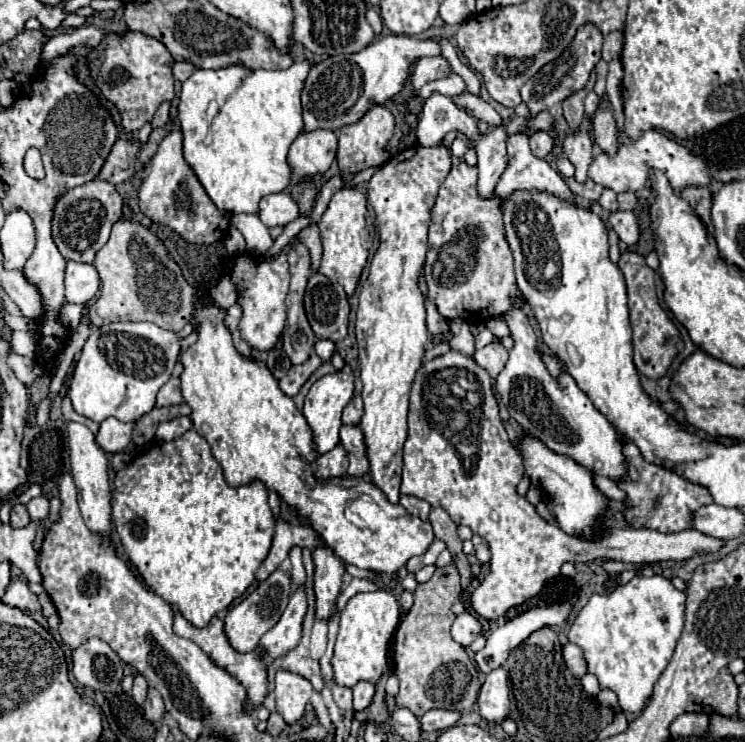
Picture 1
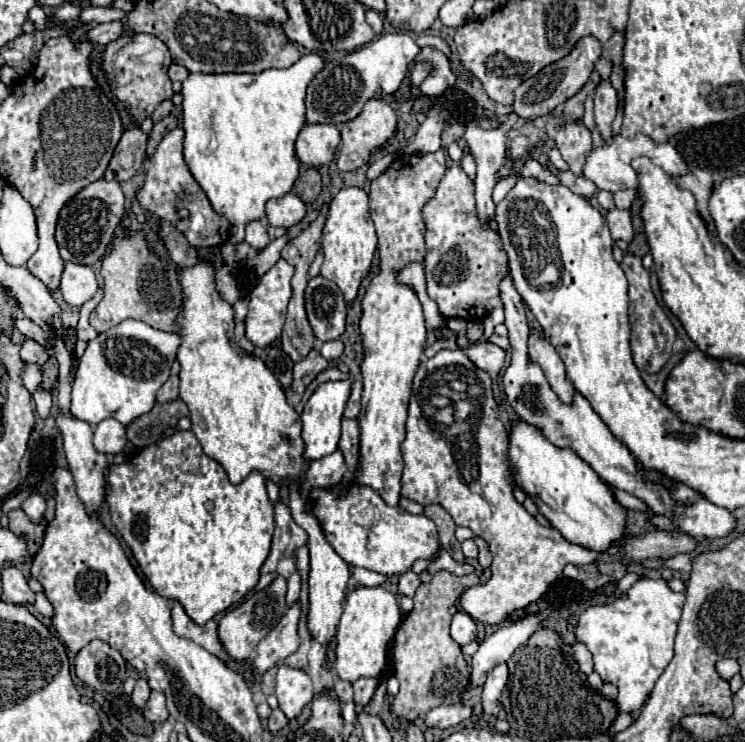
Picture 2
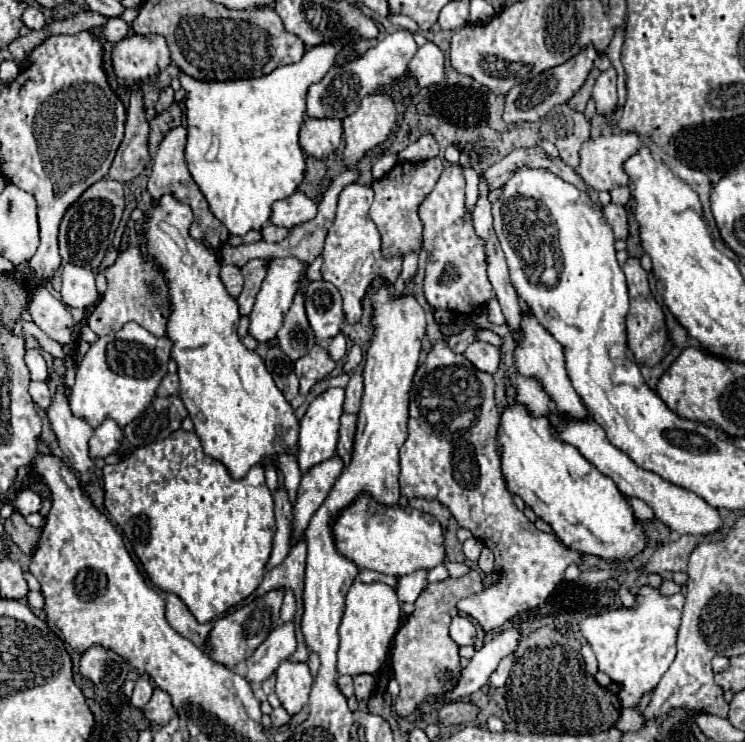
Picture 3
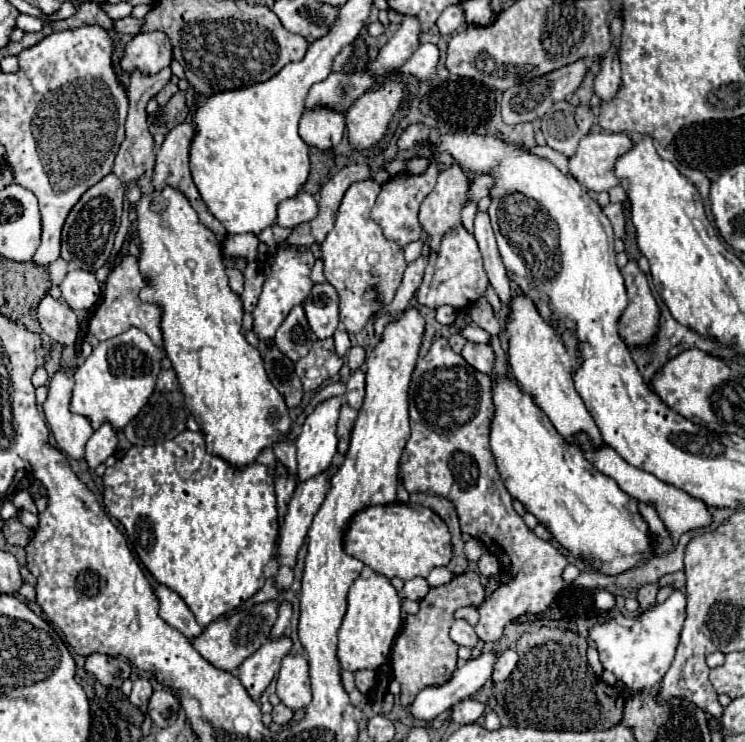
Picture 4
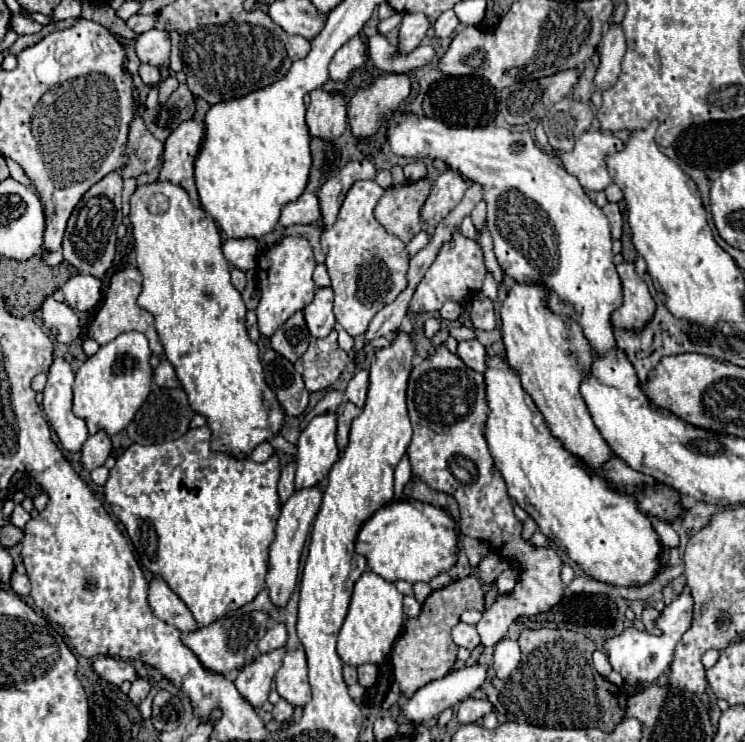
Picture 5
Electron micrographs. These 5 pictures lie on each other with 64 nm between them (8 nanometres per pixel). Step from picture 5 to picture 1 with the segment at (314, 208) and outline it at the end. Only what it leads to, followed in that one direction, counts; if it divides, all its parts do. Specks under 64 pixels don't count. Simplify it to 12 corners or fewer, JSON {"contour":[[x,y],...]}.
{"contour":[[284,192],[260,200],[258,218],[286,226],[298,218],[298,206]]}

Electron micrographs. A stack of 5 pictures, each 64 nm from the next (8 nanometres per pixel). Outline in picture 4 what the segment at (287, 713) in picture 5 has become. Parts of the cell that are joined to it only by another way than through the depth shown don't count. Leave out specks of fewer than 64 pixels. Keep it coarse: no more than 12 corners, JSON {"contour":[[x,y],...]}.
{"contour":[[284,704],[274,706],[272,720],[286,724],[292,720],[292,710]]}

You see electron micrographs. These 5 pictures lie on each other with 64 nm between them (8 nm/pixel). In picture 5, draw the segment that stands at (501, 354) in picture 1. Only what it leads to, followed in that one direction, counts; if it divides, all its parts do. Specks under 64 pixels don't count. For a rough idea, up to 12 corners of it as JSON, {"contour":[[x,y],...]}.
{"contour":[[478,340],[460,342],[458,356],[472,370],[486,370],[486,348]]}

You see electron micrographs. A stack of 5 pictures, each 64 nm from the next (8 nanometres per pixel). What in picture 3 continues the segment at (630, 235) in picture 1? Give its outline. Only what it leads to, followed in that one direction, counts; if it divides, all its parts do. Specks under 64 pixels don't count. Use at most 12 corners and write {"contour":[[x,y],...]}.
{"contour":[[608,204],[604,218],[614,238],[628,238],[628,214],[622,206]]}

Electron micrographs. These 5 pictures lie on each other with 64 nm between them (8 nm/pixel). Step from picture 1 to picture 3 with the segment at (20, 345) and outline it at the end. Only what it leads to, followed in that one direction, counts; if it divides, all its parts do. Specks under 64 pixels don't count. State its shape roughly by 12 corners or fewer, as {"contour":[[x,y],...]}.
{"contour":[[28,348],[24,360],[32,380],[48,378],[48,366],[38,348]]}

